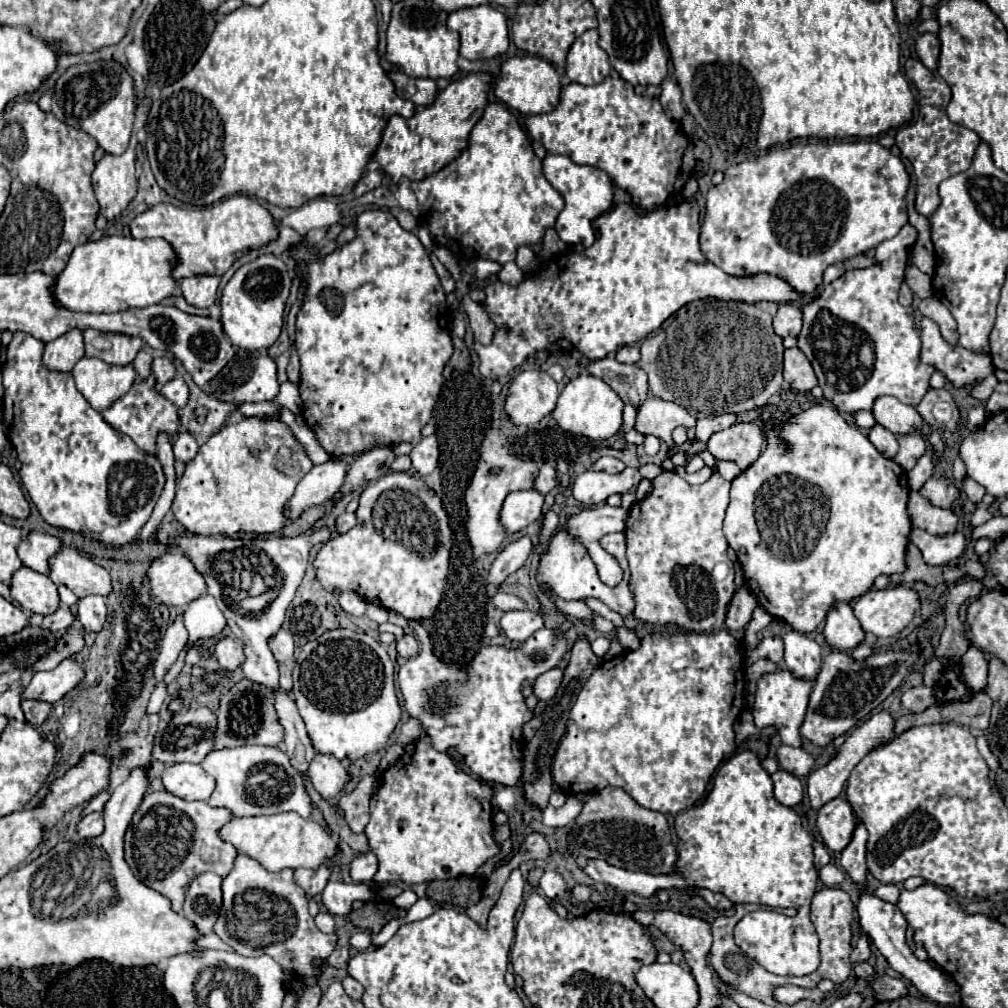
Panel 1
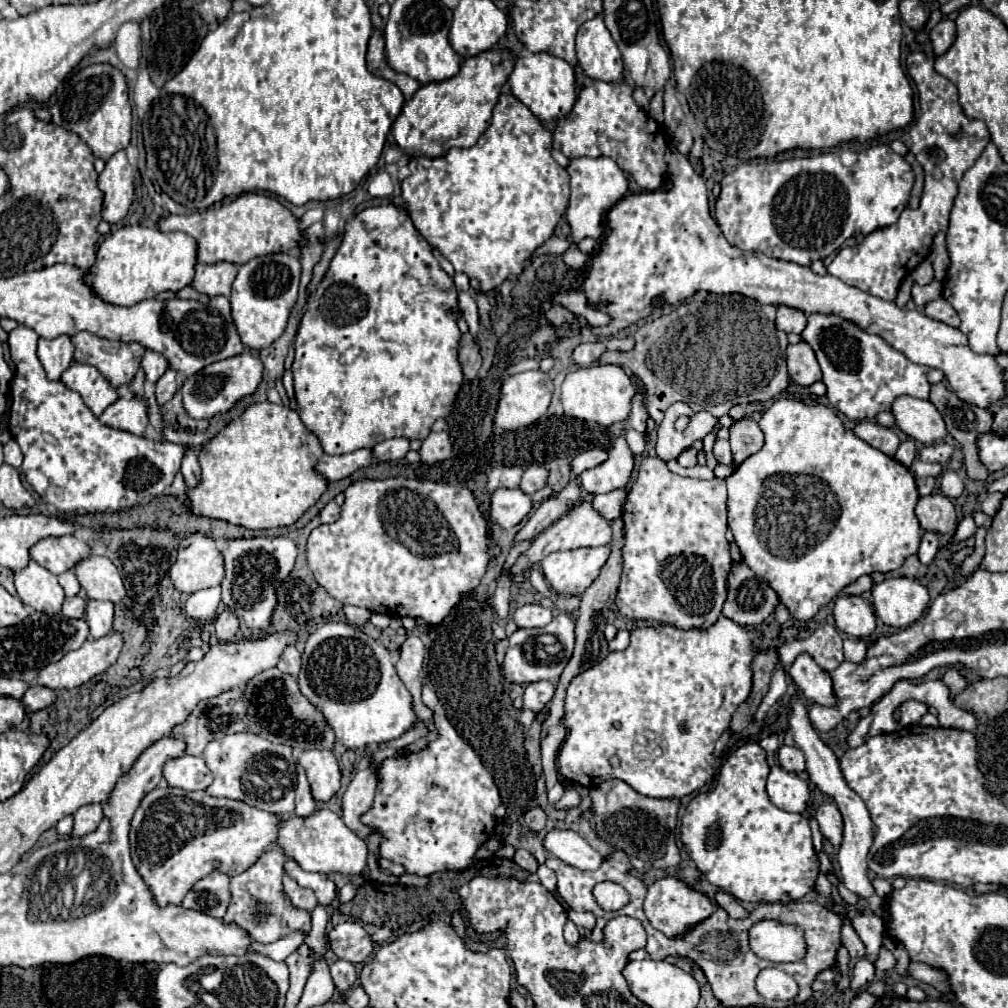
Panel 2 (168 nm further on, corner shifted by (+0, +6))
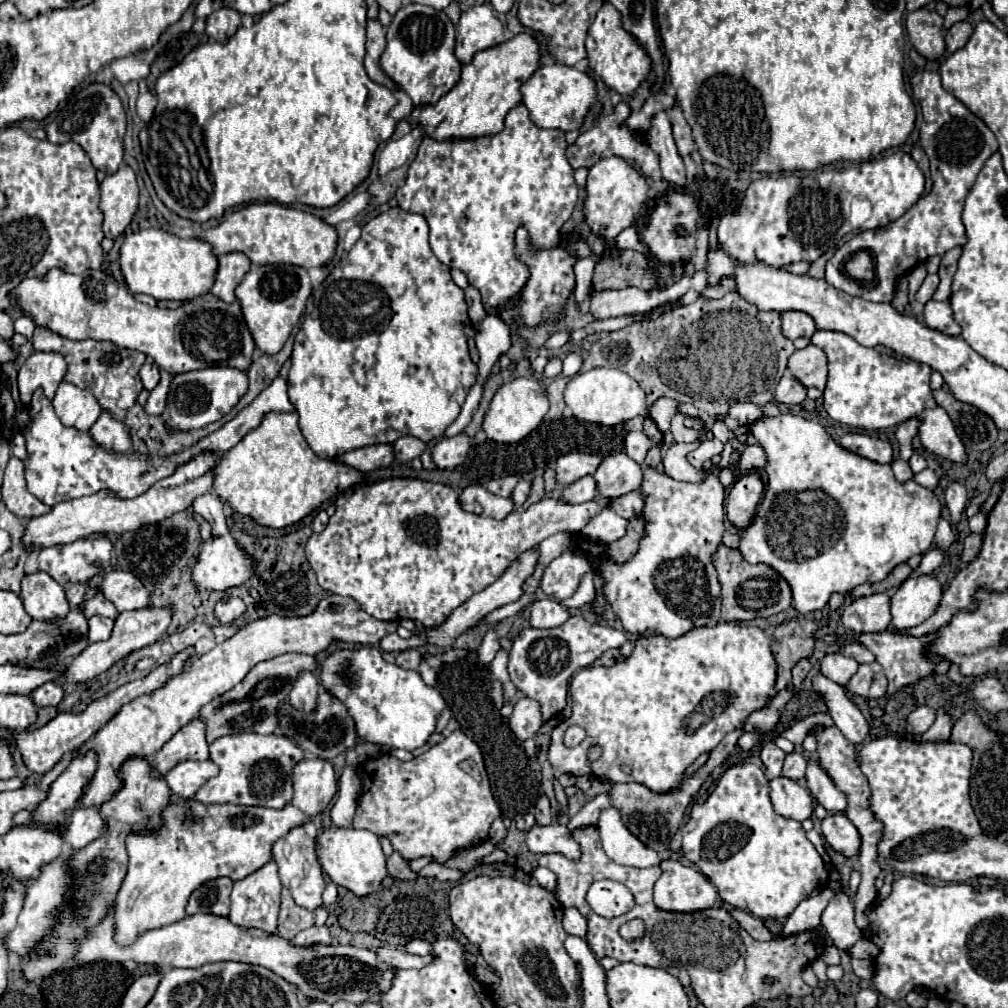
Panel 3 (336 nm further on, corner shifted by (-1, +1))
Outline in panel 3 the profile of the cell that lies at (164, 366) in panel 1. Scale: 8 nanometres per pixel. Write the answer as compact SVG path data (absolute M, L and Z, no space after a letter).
M148 358L144 362L144 366L140 368L140 378L142 378L142 384L144 384L146 390L154 390L158 380L160 380L160 368Z

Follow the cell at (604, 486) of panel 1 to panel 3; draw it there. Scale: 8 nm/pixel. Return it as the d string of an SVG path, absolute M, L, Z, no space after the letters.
M618 452L602 460L598 470L594 472L594 478L600 496L618 498L632 490L638 490L642 482L642 470L624 452Z

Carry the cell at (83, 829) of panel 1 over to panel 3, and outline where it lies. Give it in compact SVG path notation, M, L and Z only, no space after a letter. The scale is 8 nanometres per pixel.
M76 808L72 812L64 840L72 848L80 850L86 848L90 842L94 842L96 838L100 838L102 832L104 832L104 822L100 818L98 808Z

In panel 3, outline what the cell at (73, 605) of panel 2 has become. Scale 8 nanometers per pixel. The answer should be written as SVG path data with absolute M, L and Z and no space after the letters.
M100 592L94 594L92 598L84 600L80 606L82 606L82 614L84 614L86 618L92 618L92 616L100 614L100 616L106 616L106 618L112 618L112 620L114 620L114 618L118 616L118 610L114 608L114 604L108 602Z

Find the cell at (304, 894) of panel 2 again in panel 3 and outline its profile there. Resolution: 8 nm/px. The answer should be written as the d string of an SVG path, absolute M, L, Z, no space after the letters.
M282 888L282 906L278 918L280 936L292 940L298 932L306 930L308 926L314 926L314 912L296 906L296 902L292 902L292 896L288 894L288 888Z

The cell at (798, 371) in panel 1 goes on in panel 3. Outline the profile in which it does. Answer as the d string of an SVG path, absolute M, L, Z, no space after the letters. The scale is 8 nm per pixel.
M808 344L806 348L802 350L796 350L790 360L788 360L788 370L792 372L792 376L796 380L800 380L806 388L814 386L818 390L824 390L824 380L826 380L826 356L824 352L814 346L814 344Z

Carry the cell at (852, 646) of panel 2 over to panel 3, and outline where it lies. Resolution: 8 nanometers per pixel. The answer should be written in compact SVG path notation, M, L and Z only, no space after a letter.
M838 652L826 654L824 660L820 662L820 672L840 686L846 686L846 682L856 674L856 670L858 670L858 662Z

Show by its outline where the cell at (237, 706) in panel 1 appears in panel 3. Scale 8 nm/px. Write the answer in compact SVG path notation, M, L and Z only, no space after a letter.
M322 692L318 696L314 712L296 710L288 700L284 700L284 702L280 702L276 716L278 716L276 734L290 738L292 742L296 742L296 746L300 746L300 750L304 750L306 754L312 754L316 758L332 760L338 754L344 754L350 746L354 746L356 738L358 738L354 724L352 724L352 718L346 712L346 706L326 692Z

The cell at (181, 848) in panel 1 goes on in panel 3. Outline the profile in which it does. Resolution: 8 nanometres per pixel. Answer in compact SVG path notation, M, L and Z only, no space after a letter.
M172 798L168 806L162 810L162 824L160 828L140 834L132 832L126 838L126 848L130 856L128 874L122 882L122 888L116 896L116 942L118 944L132 944L136 936L150 928L160 928L182 920L186 902L190 894L208 880L216 880L228 876L232 880L242 880L262 868L266 862L272 860L272 846L274 842L284 836L290 828L304 824L308 816L298 810L296 806L288 804L282 810L260 808L260 806L236 806L236 804L202 804L192 800Z

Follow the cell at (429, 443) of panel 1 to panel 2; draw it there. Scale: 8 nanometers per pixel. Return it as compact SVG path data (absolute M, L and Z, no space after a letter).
M441 431L441 433L431 433L421 447L421 461L423 463L437 463L437 461L445 461L451 457L451 437L449 433Z

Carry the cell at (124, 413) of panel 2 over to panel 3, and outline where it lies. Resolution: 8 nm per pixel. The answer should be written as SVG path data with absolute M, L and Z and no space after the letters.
M102 412L102 416L90 428L90 434L100 446L114 450L114 452L128 452L132 448L132 438L130 438L128 426L120 420L116 420L108 412Z

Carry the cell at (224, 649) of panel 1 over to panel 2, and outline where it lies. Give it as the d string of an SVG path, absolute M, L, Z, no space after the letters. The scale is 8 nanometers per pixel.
M223 609L217 613L215 621L213 621L213 629L215 635L219 637L219 641L231 641L235 637L235 633L239 631L239 617L231 611L231 609Z

